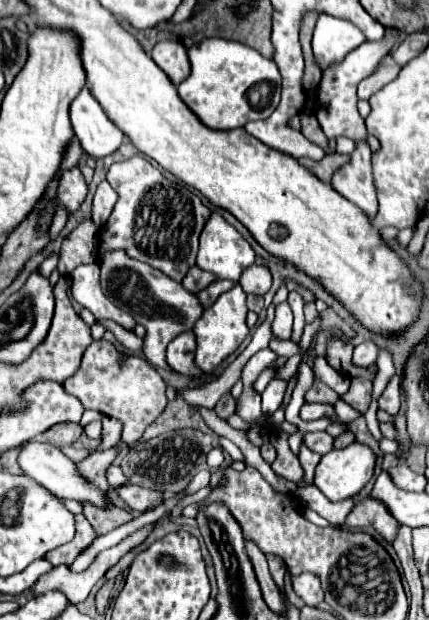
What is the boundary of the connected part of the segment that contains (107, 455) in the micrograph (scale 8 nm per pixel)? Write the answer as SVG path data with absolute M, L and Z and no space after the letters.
M109 448L109 450L101 450L101 452L93 452L87 460L83 460L79 466L79 470L83 470L85 478L91 478L91 482L95 482L95 486L99 486L101 490L107 490L107 468L113 464L113 460L117 458L117 450Z

